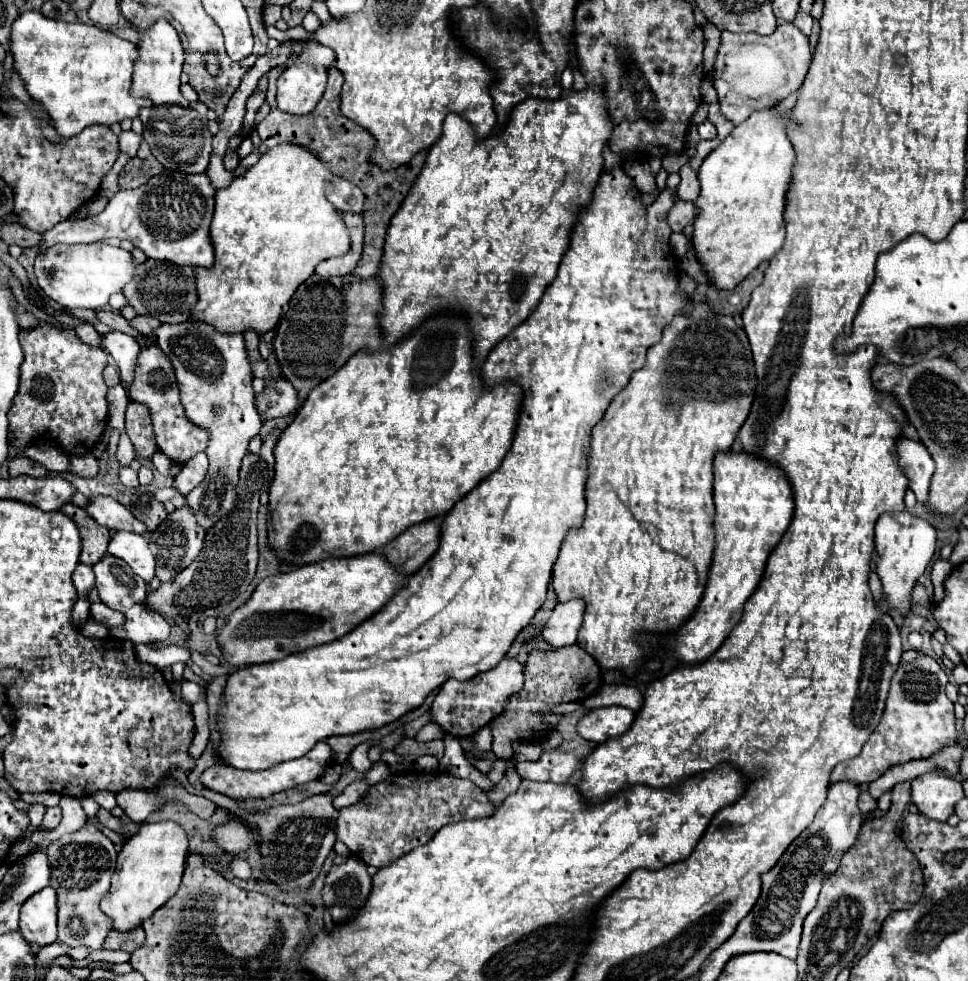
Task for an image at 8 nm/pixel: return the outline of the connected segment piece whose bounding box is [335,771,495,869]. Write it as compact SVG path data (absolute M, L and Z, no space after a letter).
M415 771L407 775L391 775L373 785L361 801L343 807L339 811L335 835L337 841L343 841L349 847L351 855L359 857L365 865L381 869L415 847L425 845L443 825L465 819L483 819L493 813L495 803L491 803L487 793L469 779Z

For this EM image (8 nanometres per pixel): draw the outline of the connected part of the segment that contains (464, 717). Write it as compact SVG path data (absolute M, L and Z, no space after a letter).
M503 659L497 667L479 673L477 677L461 683L455 679L449 679L437 693L433 707L431 707L431 721L435 721L445 733L463 739L475 735L481 727L489 725L491 719L499 717L511 695L519 693L523 689L523 667L517 659Z

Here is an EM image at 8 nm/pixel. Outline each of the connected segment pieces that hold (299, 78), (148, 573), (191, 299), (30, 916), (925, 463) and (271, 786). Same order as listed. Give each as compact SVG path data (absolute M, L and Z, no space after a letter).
M293 63L277 79L277 107L291 115L307 115L325 93L329 67Z
M115 533L107 553L123 559L145 583L149 583L155 577L155 557L151 555L147 541L137 533Z
M147 259L145 263L137 265L133 281L123 287L123 295L139 315L151 315L161 323L183 323L189 319L189 311L197 301L193 267L179 267L169 261Z
M45 887L31 895L21 907L19 933L35 945L51 945L57 941L57 897L55 889Z
M899 437L897 455L899 469L907 475L911 491L917 495L919 503L925 503L929 493L929 481L935 471L935 461L919 441L911 441L907 437Z
M319 741L319 745L315 745L315 749L311 749L307 755L293 759L293 761L287 761L287 763L279 763L267 771L241 771L241 769L231 769L223 763L215 763L211 769L203 771L201 783L207 789L223 793L231 799L267 799L267 797L281 793L281 791L287 791L295 785L303 785L303 783L319 779L329 763L333 763L331 761L331 749L325 741Z

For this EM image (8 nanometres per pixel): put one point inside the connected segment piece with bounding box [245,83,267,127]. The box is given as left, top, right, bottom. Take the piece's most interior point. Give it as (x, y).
(258, 97)

